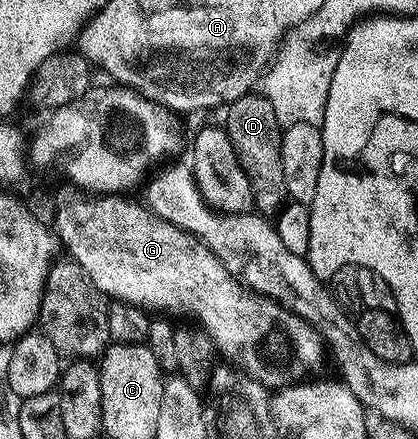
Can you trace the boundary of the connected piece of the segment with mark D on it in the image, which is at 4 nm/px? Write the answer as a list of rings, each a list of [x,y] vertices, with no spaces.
[[[251,91],[240,99],[229,102],[227,109],[230,110],[226,113],[224,128],[228,139],[232,139],[240,167],[244,167],[244,175],[248,175],[254,196],[254,209],[263,215],[277,214],[288,201],[284,183],[284,159],[280,159],[284,126],[276,119],[272,103],[268,103],[268,99],[258,91]]]

